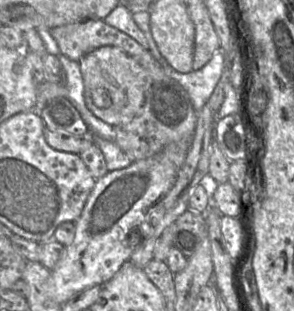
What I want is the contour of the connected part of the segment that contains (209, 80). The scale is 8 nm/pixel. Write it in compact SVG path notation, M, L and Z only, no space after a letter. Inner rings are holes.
M219 47L201 69L189 73L179 73L166 62L160 62L160 64L165 73L184 88L194 109L200 111L211 96L225 68L224 55L225 53Z

